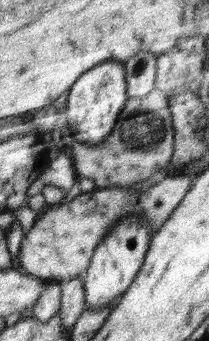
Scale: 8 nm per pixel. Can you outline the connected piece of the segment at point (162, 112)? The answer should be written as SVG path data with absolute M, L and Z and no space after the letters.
M156 88L152 89L140 101L136 115L128 119L119 117L112 127L112 133L102 143L88 145L72 139L65 150L73 156L78 176L91 179L96 188L127 188L168 173L174 153L174 128L167 95Z

